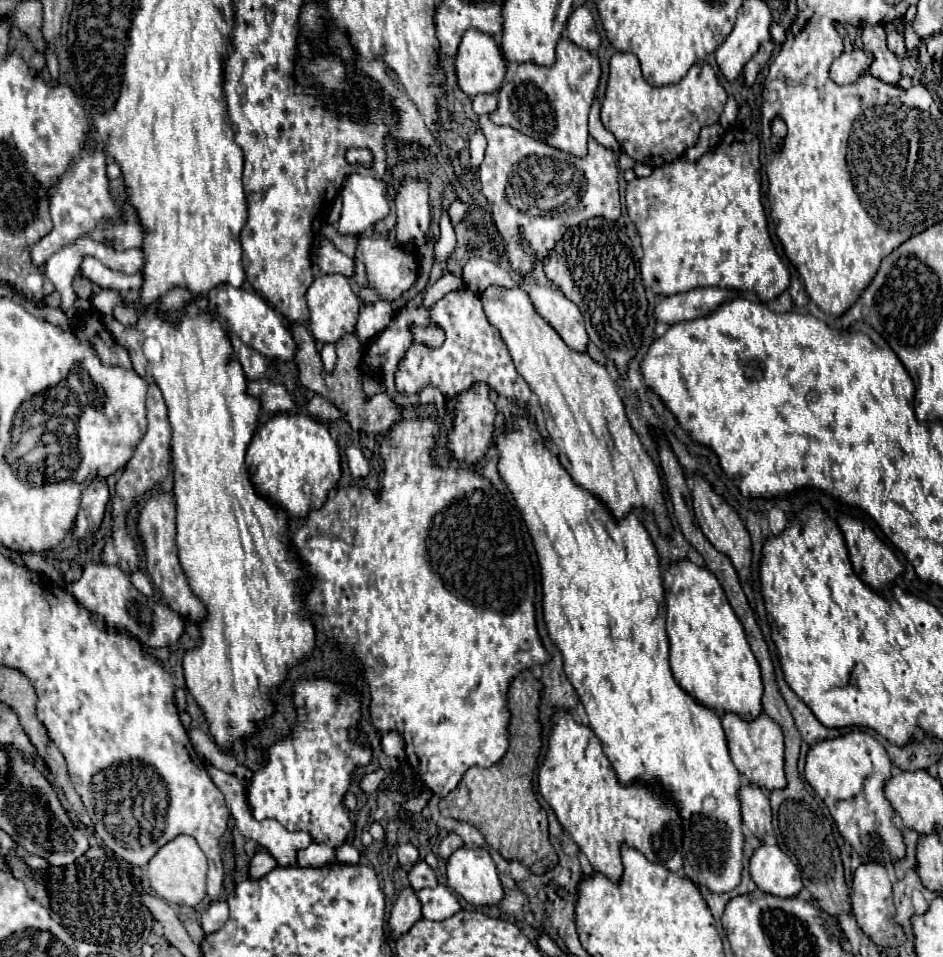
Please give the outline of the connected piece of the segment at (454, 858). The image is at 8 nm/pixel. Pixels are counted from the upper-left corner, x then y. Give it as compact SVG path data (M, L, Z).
M486 848L456 850L448 860L448 886L474 906L494 906L504 890Z

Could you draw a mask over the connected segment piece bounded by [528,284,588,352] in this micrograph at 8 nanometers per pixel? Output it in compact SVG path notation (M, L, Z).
M530 286L530 298L540 312L540 316L560 334L560 338L576 352L586 352L588 334L584 328L584 316L578 306L564 298L564 294L554 286Z

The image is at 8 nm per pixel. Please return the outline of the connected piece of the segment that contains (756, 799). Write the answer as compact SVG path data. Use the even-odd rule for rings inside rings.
M742 784L738 790L742 822L754 834L760 836L764 832L772 832L772 812L768 794L760 786Z

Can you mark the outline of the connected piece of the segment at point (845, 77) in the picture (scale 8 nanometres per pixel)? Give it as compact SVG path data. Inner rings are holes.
M854 50L854 52L842 52L830 68L830 78L836 84L850 84L854 82L858 76L862 76L864 72L868 72L870 66L870 56L862 50Z

